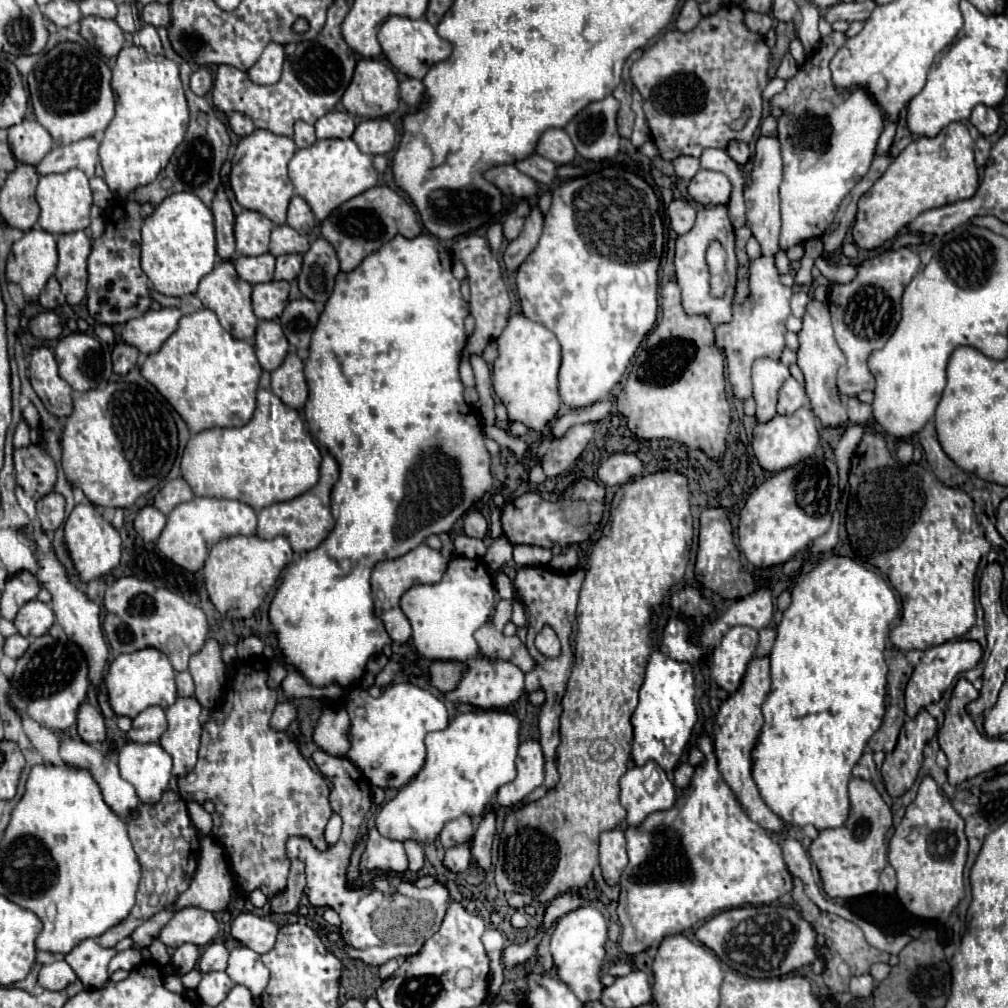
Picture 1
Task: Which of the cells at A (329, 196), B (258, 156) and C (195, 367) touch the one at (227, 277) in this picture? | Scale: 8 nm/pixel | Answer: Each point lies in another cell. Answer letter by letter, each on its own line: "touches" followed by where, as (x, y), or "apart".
A: apart
B: apart
C: touches (223, 327)

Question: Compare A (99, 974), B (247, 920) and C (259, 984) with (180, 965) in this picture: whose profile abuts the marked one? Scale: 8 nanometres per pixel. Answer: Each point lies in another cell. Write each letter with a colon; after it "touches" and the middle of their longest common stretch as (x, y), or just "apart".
A: apart
B: apart
C: apart

